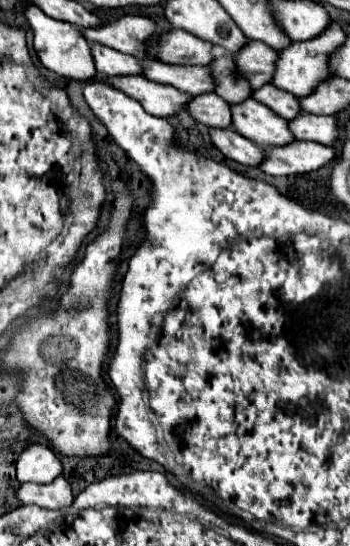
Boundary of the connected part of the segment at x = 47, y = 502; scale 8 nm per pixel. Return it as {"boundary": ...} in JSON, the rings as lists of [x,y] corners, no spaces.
{"boundary":[[[61,475],[53,483],[37,485],[37,483],[23,483],[17,491],[23,505],[35,503],[43,509],[61,509],[73,503],[73,491],[69,481]]]}

